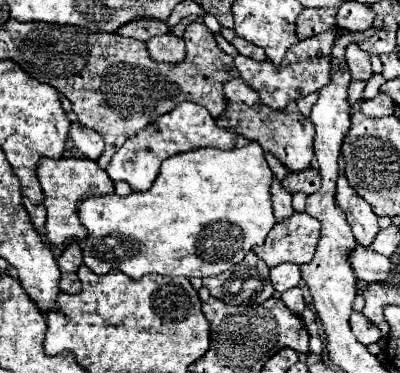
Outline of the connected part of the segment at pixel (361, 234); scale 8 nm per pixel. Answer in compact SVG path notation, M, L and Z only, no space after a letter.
M344 176L338 178L336 184L336 206L340 206L346 214L348 224L352 226L352 234L356 244L370 246L380 232L378 228L378 216L372 212L370 204L356 196L354 188L350 188L348 180Z

